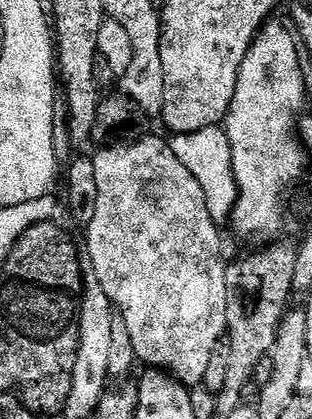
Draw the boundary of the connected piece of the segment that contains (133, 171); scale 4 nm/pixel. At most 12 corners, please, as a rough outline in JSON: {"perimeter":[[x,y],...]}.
{"perimeter":[[147,134],[93,153],[89,265],[132,350],[202,384],[228,260]]}

